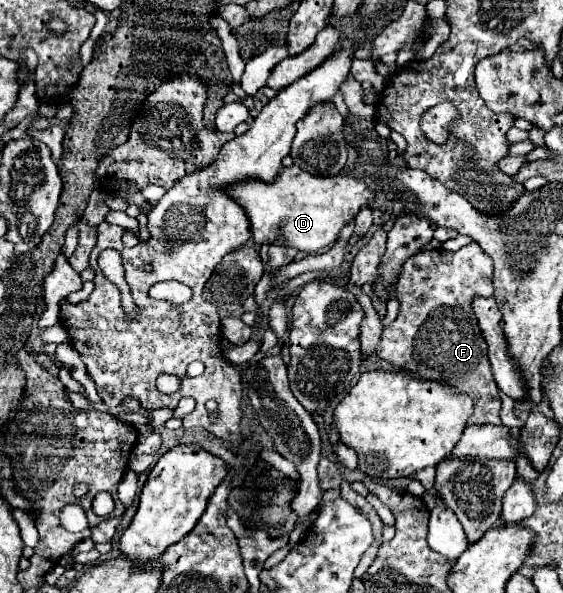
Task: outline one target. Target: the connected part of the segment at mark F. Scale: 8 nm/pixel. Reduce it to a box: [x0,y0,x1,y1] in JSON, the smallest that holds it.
[377,242,501,424]

